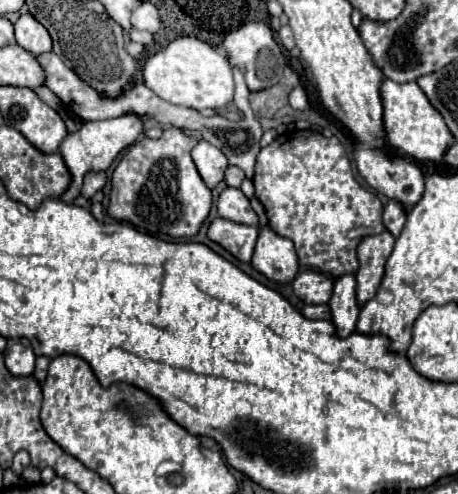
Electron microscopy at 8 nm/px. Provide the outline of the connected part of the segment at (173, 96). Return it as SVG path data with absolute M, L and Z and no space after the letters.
M185 36L169 42L163 50L143 62L143 82L163 100L185 108L225 108L233 102L233 72L229 62L207 42Z

